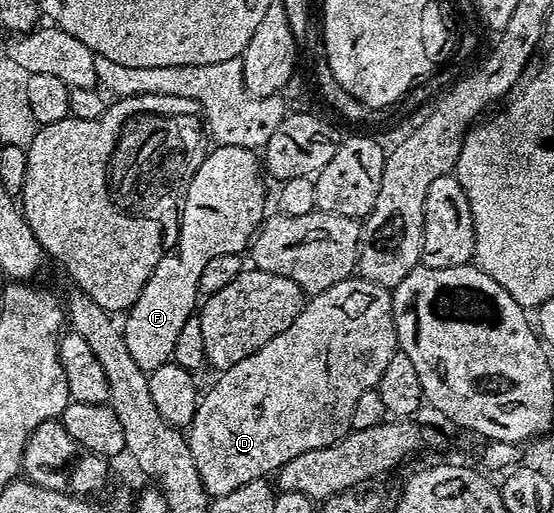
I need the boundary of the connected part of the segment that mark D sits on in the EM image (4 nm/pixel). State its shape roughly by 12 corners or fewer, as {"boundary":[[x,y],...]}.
{"boundary":[[353,277],[219,372],[186,428],[209,496],[352,430],[397,350]]}

